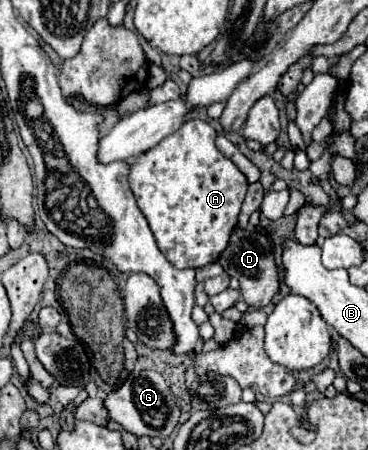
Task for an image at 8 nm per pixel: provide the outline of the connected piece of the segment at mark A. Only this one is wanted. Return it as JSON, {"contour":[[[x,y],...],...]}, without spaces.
{"contour":[[[187,120],[151,150],[137,156],[127,182],[149,222],[159,250],[175,268],[201,268],[219,258],[237,226],[247,180],[215,146],[217,132],[203,120]]]}

